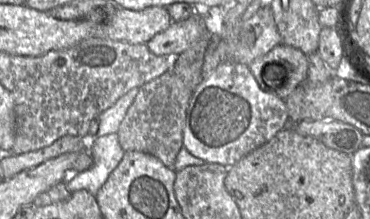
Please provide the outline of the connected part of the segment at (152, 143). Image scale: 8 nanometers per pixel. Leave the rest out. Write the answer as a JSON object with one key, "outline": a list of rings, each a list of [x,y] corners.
{"outline":[[[205,32],[187,50],[172,59],[169,71],[139,87],[117,131],[124,151],[151,154],[169,169],[174,169],[176,157],[183,147],[187,108],[193,90],[202,79],[202,67],[210,42],[211,35]]]}

